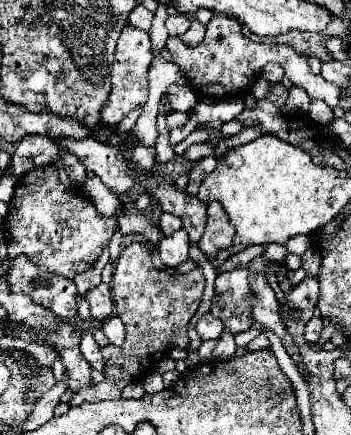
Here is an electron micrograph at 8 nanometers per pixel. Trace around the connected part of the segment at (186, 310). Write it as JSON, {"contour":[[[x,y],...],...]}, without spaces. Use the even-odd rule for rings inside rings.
{"contour":[[[131,243],[125,247],[121,257],[115,263],[113,271],[113,301],[115,301],[115,313],[127,327],[127,339],[121,347],[103,347],[103,359],[107,361],[105,379],[97,385],[91,385],[89,389],[79,389],[75,397],[68,402],[70,407],[79,403],[97,403],[107,399],[121,399],[123,387],[129,383],[141,381],[145,375],[155,371],[157,361],[161,361],[173,347],[187,349],[189,337],[187,337],[187,323],[195,315],[203,289],[205,289],[205,275],[201,267],[195,267],[187,275],[169,275],[167,271],[157,269],[151,263],[149,247],[147,243]]]}

